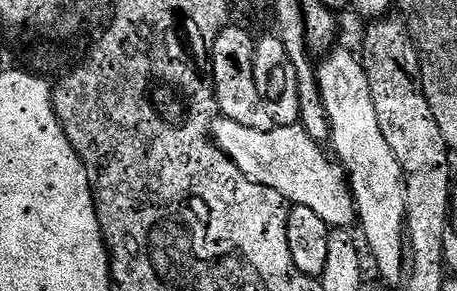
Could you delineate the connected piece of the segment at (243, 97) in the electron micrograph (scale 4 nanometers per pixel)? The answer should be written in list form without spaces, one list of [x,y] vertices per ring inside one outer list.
[[[228,25],[220,31],[211,50],[215,102],[222,118],[237,121],[237,125],[245,125],[245,129],[272,131],[275,122],[269,117],[269,109],[265,109],[265,101],[261,101],[261,93],[257,93],[257,81],[253,81],[255,45],[256,40],[251,39],[250,33],[239,27]]]

